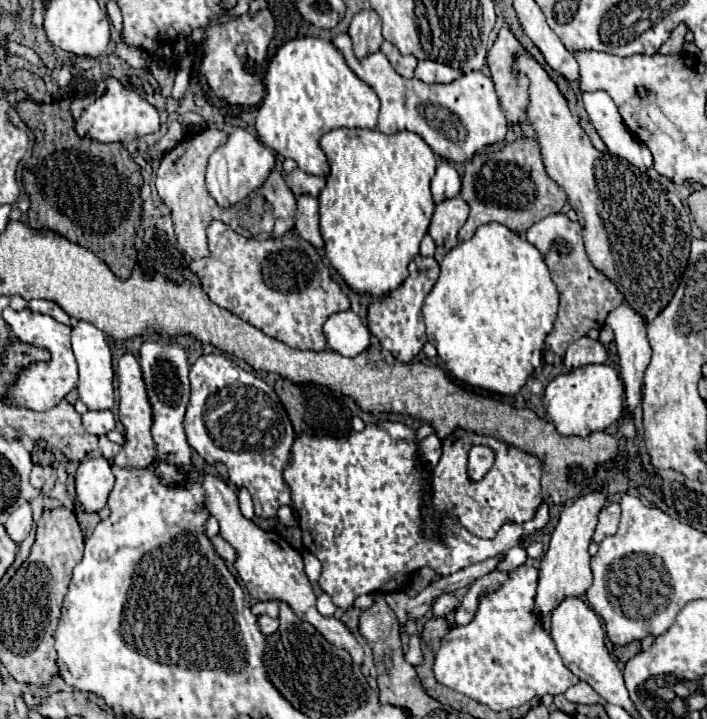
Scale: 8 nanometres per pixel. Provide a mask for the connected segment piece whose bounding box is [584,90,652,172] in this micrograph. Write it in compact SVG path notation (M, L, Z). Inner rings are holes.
M598 90L598 92L586 92L584 94L584 108L588 112L588 120L594 124L598 136L608 146L610 154L616 154L642 172L646 172L652 166L652 154L650 150L632 138L628 128L622 122L622 116L618 114L616 104L612 98Z

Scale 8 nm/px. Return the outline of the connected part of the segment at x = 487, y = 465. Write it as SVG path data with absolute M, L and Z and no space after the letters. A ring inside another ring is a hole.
M472 446L470 448L470 454L468 454L468 474L472 478L478 478L478 476L484 476L494 464L494 452L492 448L488 446Z

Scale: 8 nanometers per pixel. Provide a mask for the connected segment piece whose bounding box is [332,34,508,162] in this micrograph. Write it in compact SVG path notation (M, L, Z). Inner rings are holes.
M348 34L334 36L334 46L344 56L348 68L364 80L380 98L378 130L384 134L394 134L398 130L410 130L420 134L434 154L450 162L466 162L480 148L506 138L506 116L500 108L492 78L484 72L470 72L450 84L426 84L418 78L402 78L394 72L388 58L382 52L374 52L366 58L358 58L352 50L352 40ZM444 110L444 116L442 116Z

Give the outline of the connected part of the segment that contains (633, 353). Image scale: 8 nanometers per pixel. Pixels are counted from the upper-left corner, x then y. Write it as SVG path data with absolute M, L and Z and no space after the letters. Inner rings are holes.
M622 304L618 306L616 310L610 312L606 324L614 330L616 334L616 346L618 346L618 356L620 356L620 378L624 382L624 388L626 388L626 398L624 398L624 404L626 404L626 412L624 412L624 422L620 424L620 434L624 438L634 438L636 436L636 428L632 426L632 422L628 420L628 414L636 408L636 404L640 402L640 386L642 386L642 376L644 376L644 370L652 358L652 348L648 344L648 336L646 336L646 320L644 316L640 316L630 304Z

